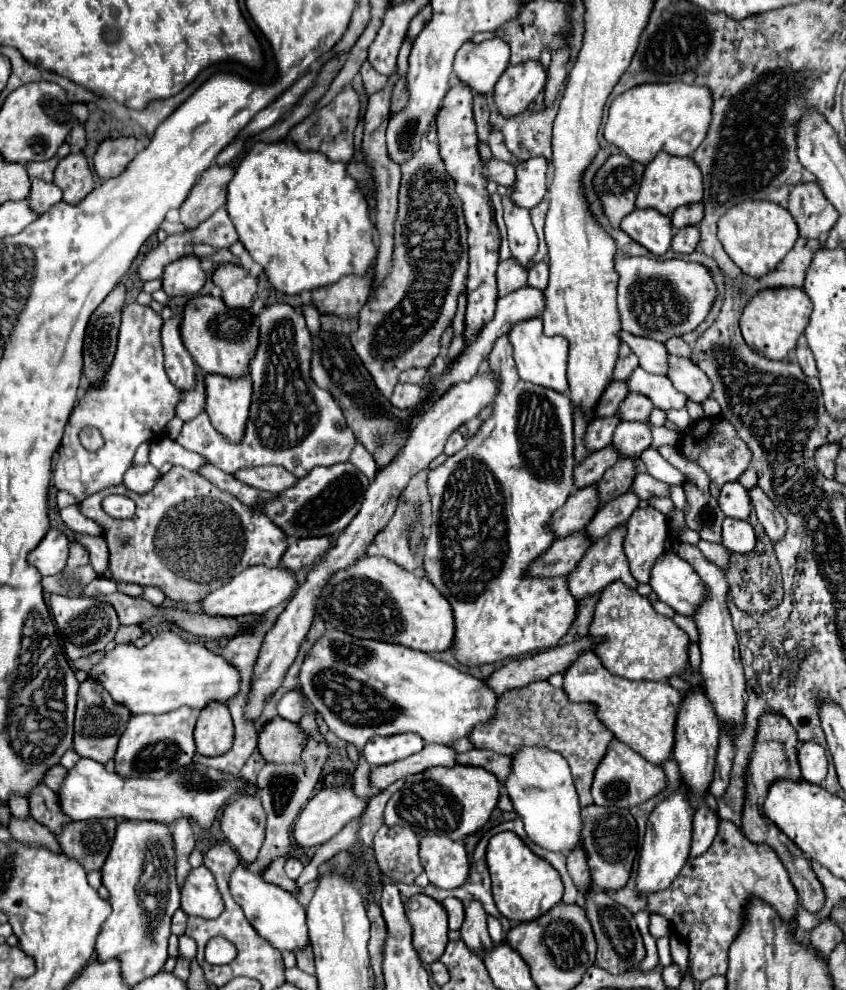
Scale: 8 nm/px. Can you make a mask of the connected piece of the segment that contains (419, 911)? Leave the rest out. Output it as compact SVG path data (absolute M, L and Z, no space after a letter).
M415 895L407 901L407 919L413 925L413 947L421 961L437 961L447 945L445 907L427 895Z

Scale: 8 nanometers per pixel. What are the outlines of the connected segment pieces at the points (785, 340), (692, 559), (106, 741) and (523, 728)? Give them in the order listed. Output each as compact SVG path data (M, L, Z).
M773 287L759 291L743 309L741 333L751 349L767 359L787 359L789 351L795 349L797 339L805 331L813 305L807 293L799 287Z
M681 543L677 555L685 559L695 573L701 577L701 581L707 585L707 597L699 605L697 613L693 615L697 629L699 629L699 647L701 647L701 675L705 679L705 693L711 699L717 717L723 721L725 727L739 727L745 717L745 677L743 677L743 665L739 659L739 645L737 645L737 635L731 625L731 615L729 615L729 583L725 579L725 573L711 563L699 549L697 545L691 543Z
M87 679L85 683L81 683L79 687L79 699L77 699L77 713L75 713L75 737L73 737L73 749L81 755L81 757L89 757L95 759L99 763L107 763L117 749L119 737L123 733L123 729L127 727L129 721L129 711L121 705L117 705L105 691L103 687L93 681Z
M535 681L527 687L507 691L497 701L497 717L489 725L475 725L469 741L475 749L491 749L501 755L511 755L521 745L547 745L561 753L573 773L581 807L591 805L591 781L601 757L607 751L613 733L597 719L589 703L571 703L563 689L555 689L549 681Z

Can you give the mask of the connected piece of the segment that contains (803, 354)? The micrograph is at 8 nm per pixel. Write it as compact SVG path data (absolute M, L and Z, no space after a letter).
M803 343L797 345L797 361L799 361L801 369L805 371L805 375L809 375L809 377L817 377L815 357L813 357L813 353L807 349L807 345L803 345Z

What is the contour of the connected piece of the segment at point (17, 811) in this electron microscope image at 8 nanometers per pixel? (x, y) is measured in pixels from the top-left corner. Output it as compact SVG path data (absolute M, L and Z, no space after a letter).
M11 793L9 801L7 801L11 814L19 819L30 817L29 804L27 799L19 793Z

